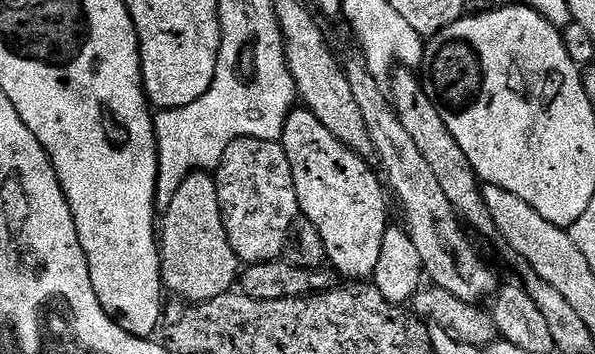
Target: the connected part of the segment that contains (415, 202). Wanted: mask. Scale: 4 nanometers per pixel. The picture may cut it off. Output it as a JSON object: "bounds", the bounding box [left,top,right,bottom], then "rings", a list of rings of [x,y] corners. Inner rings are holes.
{"bounds":[344,56,499,304],"rings":[[[363,56],[356,57],[344,59],[345,75],[351,84],[355,104],[359,104],[359,112],[363,112],[363,124],[367,124],[369,129],[376,161],[381,161],[380,169],[388,193],[397,197],[405,213],[404,225],[411,236],[411,244],[415,244],[419,252],[424,277],[432,285],[442,286],[451,292],[451,296],[459,296],[459,300],[477,304],[482,301],[480,298],[492,299],[499,289],[496,272],[477,255],[476,248],[469,243],[470,235],[463,229],[451,200],[443,196],[443,188],[439,188],[439,179],[435,172],[431,172],[431,164],[423,160],[419,148],[415,148],[415,140],[411,140],[411,136],[407,136],[407,128],[399,124],[392,101],[386,91],[384,94],[377,87],[380,86],[379,80],[370,72],[367,60]]]}

